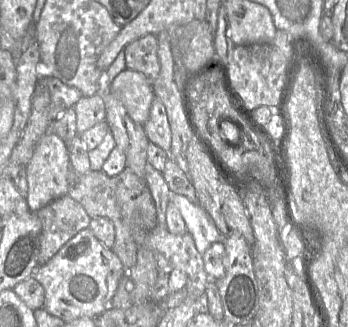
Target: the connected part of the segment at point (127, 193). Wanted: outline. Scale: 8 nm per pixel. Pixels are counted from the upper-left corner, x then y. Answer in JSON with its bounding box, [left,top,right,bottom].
[67,164,164,310]

